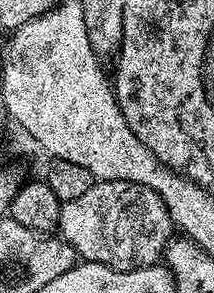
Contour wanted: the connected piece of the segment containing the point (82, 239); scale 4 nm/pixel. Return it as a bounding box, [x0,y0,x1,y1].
[58,180,174,270]

